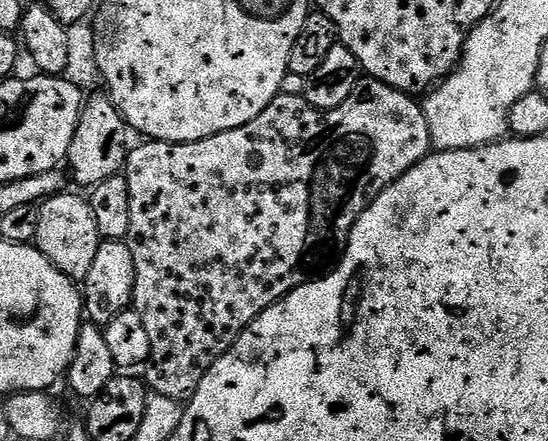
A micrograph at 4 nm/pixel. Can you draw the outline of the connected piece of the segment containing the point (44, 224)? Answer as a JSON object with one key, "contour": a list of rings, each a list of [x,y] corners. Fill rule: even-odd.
{"contour":[[[65,190],[58,196],[49,196],[39,205],[38,234],[34,246],[62,274],[69,276],[71,280],[83,282],[86,274],[90,274],[90,266],[94,257],[98,255],[98,246],[102,243],[102,237],[98,230],[98,218],[94,218],[94,210],[87,199],[80,196],[71,196],[71,191]]]}

